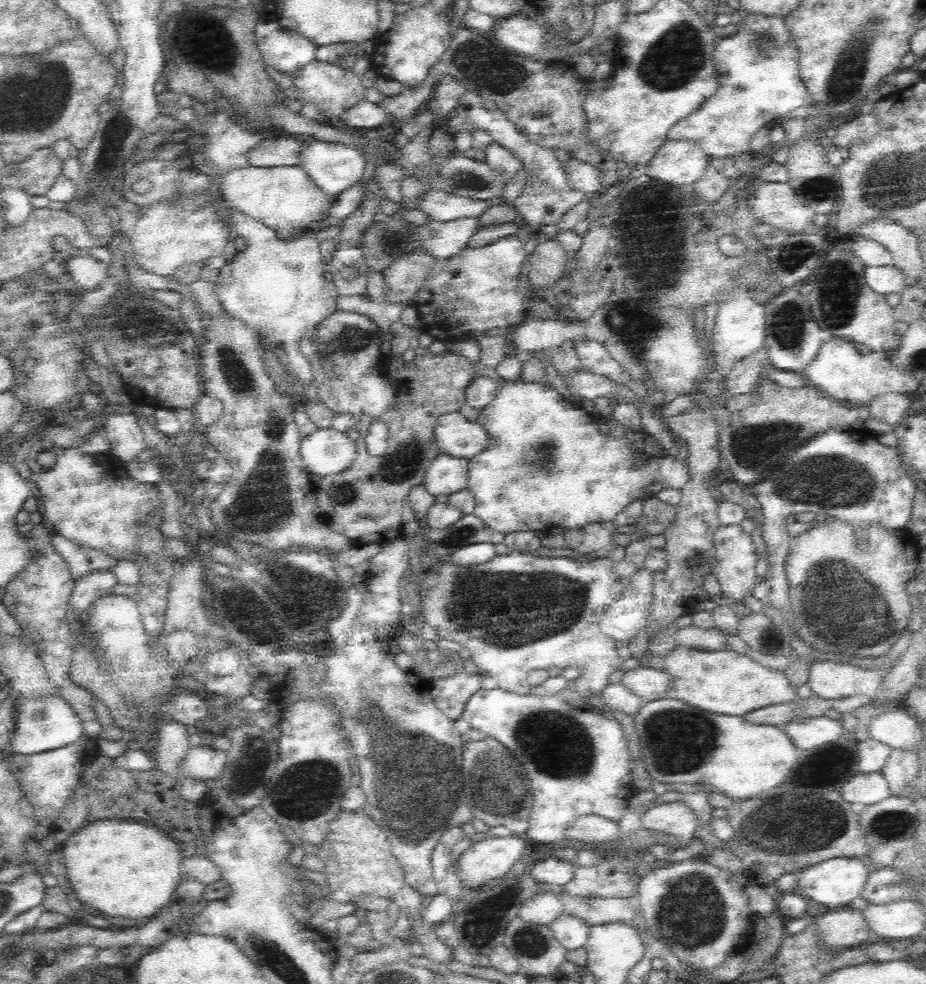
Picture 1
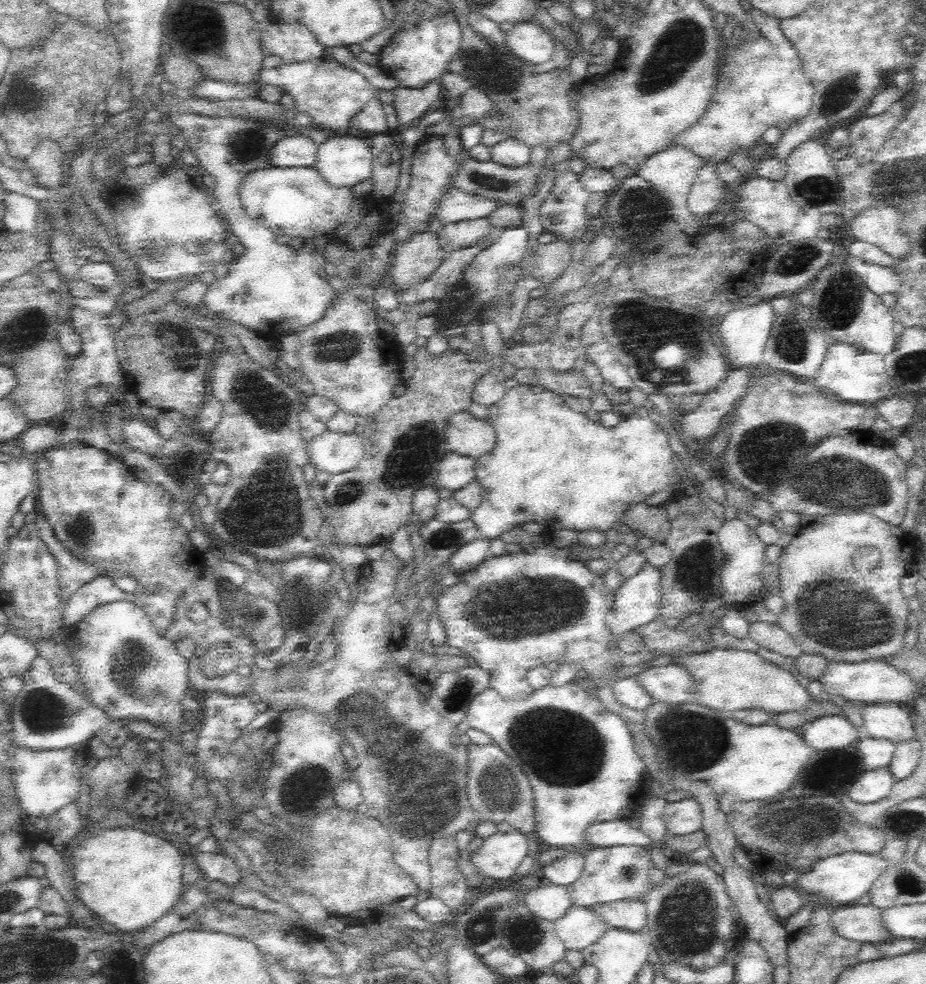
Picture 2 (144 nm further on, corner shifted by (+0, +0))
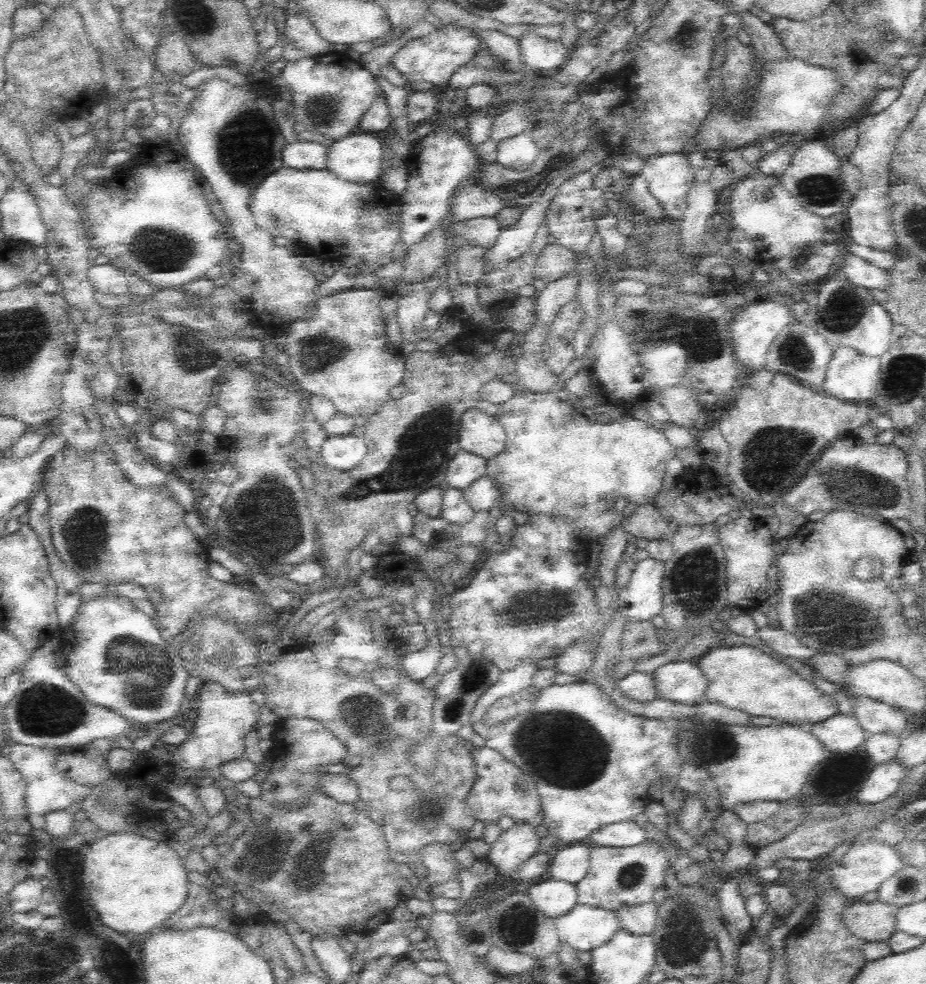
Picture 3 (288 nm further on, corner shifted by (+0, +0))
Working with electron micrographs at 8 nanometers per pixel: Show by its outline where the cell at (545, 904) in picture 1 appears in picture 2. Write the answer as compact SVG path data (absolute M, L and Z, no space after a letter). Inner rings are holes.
M556 884L530 890L524 898L524 904L532 916L546 922L556 922L568 912L568 908L574 906L566 886L556 886Z

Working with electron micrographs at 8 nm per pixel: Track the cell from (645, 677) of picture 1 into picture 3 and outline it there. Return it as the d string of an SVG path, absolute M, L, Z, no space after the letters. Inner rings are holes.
M668 662L652 672L656 694L660 700L676 702L676 704L700 704L704 700L704 692L708 688L708 680L692 662Z

